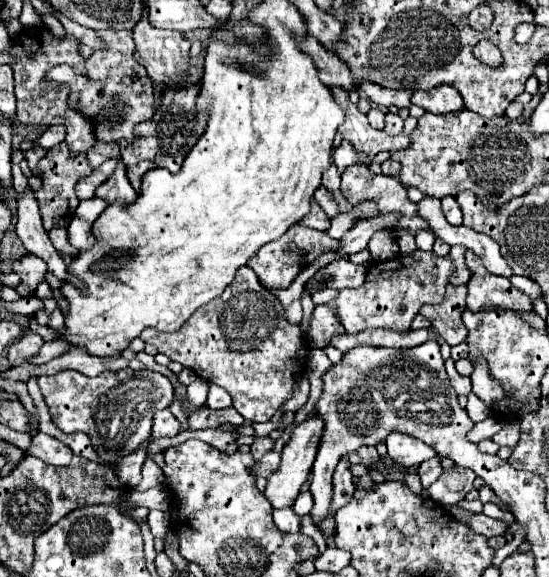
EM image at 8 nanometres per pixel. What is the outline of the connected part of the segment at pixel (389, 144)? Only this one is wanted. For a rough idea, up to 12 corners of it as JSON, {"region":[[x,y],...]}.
{"region":[[330,88],[346,114],[340,134],[358,152],[404,150],[410,138],[388,136],[368,124],[350,102],[348,92]]}

